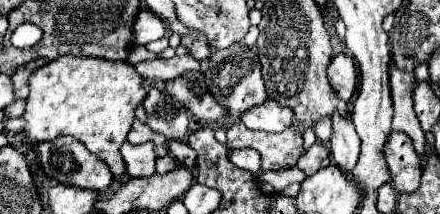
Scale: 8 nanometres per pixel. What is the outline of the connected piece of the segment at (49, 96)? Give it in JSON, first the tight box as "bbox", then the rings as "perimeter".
{"bbox":[23,56,147,180],"perimeter":[[[61,56],[47,66],[35,70],[29,78],[27,108],[23,112],[23,134],[31,142],[49,142],[51,138],[75,136],[109,164],[115,179],[123,180],[126,167],[119,146],[125,142],[135,120],[135,108],[145,100],[147,92],[135,68],[127,62],[111,62],[103,58]]]}

